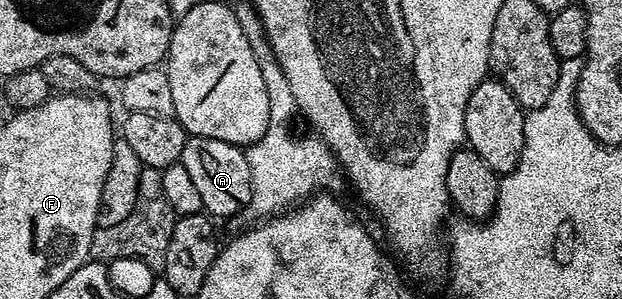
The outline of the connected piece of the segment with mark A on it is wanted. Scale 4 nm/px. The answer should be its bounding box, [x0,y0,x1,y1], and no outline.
[179,136,252,218]

